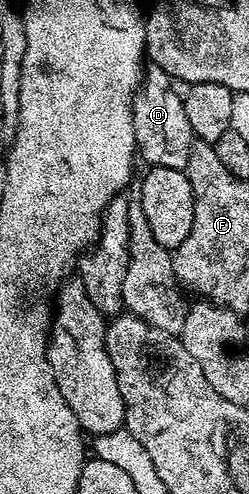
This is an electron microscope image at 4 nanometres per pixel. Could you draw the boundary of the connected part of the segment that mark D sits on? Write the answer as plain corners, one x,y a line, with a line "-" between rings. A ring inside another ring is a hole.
154,63
143,71
142,80
133,98
133,136
135,149
146,164
185,170
193,143
196,141
188,116
184,113
183,97
176,92
170,74

